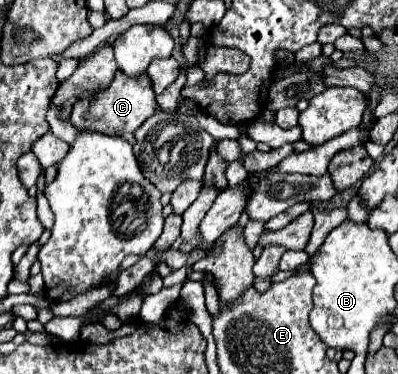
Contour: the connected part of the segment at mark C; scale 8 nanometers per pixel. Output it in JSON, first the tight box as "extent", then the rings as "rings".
{"extent":[70,72,156,142],"rings":[[[116,72],[112,84],[108,90],[100,92],[92,100],[78,100],[72,108],[70,122],[78,130],[92,130],[92,132],[102,132],[102,134],[124,134],[128,142],[134,142],[134,130],[142,126],[144,120],[148,120],[156,110],[156,96],[152,92],[152,84],[148,76],[142,78],[130,78],[124,76],[122,72]]]}

